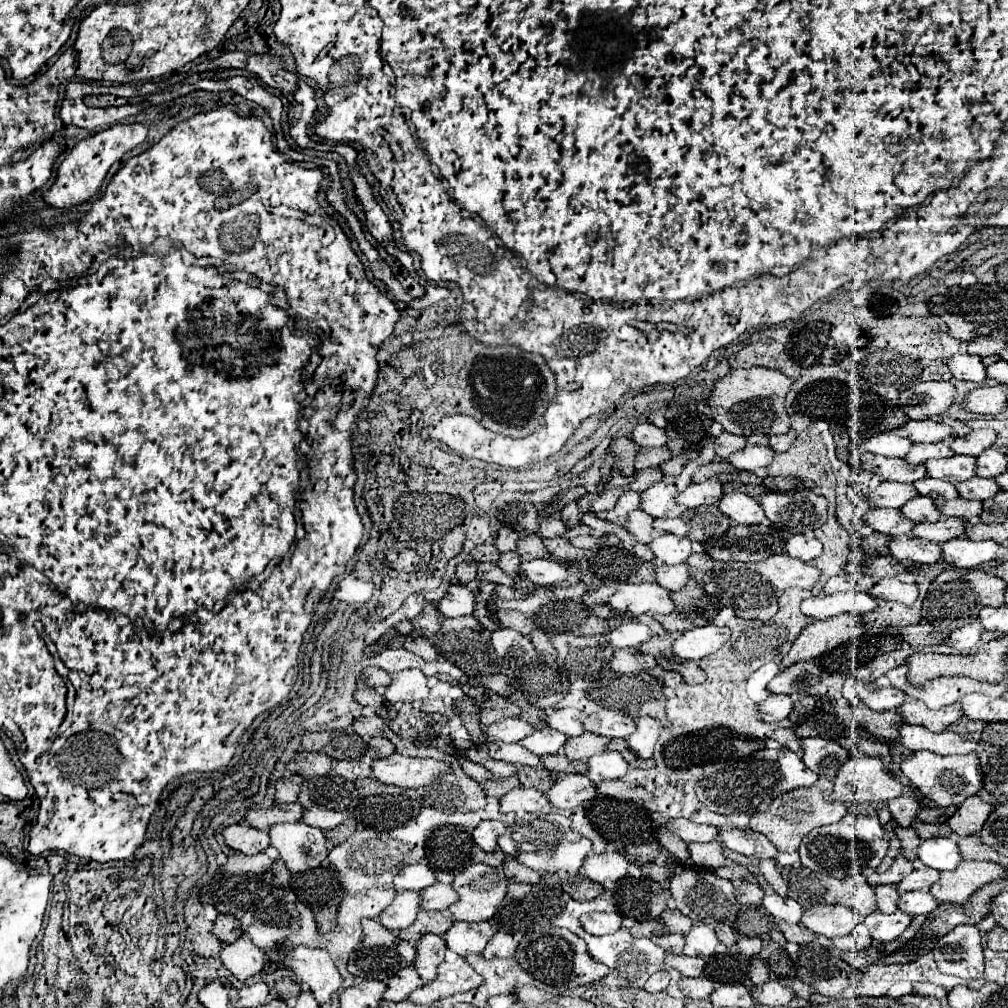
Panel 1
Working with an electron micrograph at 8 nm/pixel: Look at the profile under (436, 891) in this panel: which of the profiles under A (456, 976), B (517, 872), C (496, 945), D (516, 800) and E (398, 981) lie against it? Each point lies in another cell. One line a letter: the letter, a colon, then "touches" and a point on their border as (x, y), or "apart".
A: apart
B: apart
C: apart
D: apart
E: apart

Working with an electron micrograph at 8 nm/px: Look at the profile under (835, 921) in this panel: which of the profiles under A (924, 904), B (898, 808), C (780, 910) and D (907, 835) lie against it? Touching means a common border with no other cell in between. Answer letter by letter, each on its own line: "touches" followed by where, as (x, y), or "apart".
A: apart
B: apart
C: touches (801, 916)
D: apart

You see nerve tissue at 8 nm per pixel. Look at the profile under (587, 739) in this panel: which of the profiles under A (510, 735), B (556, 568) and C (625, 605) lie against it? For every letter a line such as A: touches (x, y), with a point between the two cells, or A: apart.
A: apart
B: apart
C: apart

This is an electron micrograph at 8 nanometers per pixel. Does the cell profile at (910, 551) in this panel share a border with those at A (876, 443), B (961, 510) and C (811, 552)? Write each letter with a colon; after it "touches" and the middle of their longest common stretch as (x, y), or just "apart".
A: apart
B: apart
C: apart

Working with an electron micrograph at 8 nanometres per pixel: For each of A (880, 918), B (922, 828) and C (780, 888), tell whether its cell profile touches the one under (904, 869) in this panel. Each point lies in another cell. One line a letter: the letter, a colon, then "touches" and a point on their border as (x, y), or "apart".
A: apart
B: apart
C: apart

